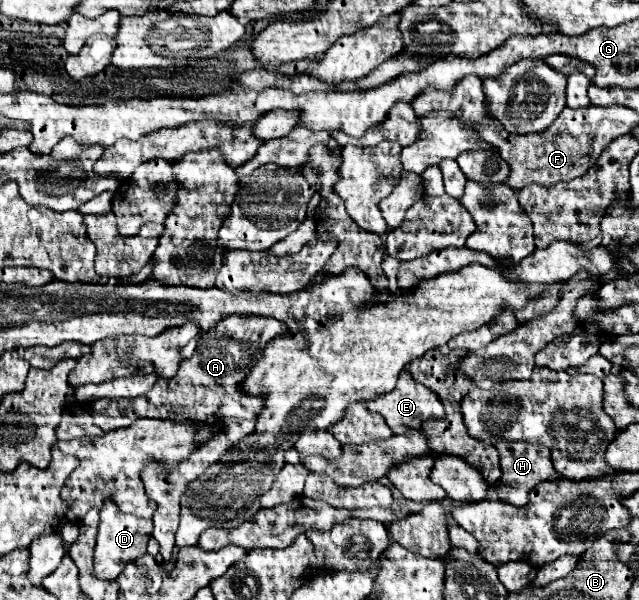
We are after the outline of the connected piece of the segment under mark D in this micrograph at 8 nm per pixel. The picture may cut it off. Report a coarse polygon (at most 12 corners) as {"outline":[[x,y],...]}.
{"outline":[[100,510],[94,574],[116,580],[146,554],[152,520]]}

